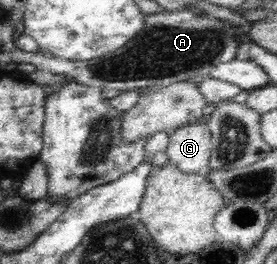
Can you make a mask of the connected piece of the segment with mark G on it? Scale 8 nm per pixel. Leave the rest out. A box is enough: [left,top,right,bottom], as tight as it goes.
[166,120,212,173]

